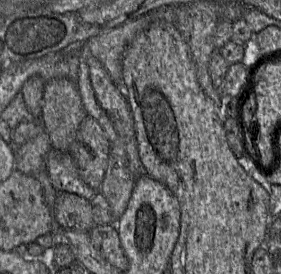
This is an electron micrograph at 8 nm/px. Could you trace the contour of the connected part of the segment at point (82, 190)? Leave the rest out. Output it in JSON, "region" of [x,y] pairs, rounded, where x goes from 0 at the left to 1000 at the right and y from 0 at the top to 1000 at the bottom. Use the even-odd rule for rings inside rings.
{"region":[[[189,536],[167,562],[171,639],[203,701],[246,701],[324,730],[356,693],[338,693],[285,646],[270,595],[246,555]]]}

